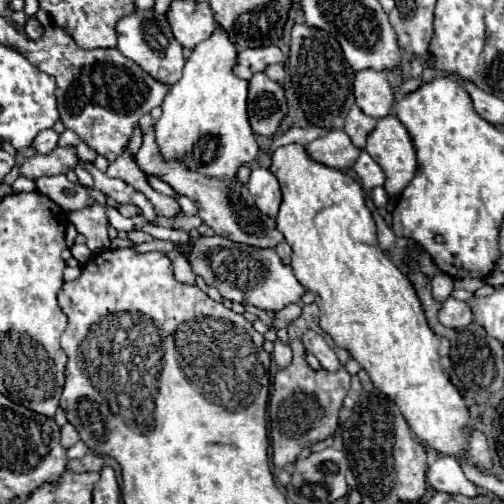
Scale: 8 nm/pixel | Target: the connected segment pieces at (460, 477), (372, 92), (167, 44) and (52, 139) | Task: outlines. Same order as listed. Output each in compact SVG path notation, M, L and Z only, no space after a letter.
M438 456L430 462L430 468L426 472L428 484L438 492L448 494L462 494L462 496L476 496L476 486L464 476L462 466L452 456Z
M360 70L356 72L356 104L372 118L384 118L390 114L394 104L394 92L384 72Z
M154 10L134 12L118 22L116 32L118 32L118 50L126 58L134 60L144 72L148 72L154 80L166 86L172 86L174 82L178 82L178 78L182 76L182 68L184 68L182 46L178 46L176 38L172 36L164 14L158 14Z
M42 130L42 134L38 134L38 138L32 142L32 146L40 152L40 154L48 154L58 146L58 138L60 134L56 130Z

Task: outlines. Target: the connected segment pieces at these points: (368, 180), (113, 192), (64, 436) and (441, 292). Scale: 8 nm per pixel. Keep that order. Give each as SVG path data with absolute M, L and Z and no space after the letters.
M362 150L360 156L358 156L358 160L354 162L354 172L358 174L360 184L362 184L362 188L364 188L366 192L370 192L370 190L376 188L376 186L384 186L384 172L382 172L382 168L372 160L372 156L370 156L366 150Z
M86 162L86 170L92 174L94 178L94 188L104 192L106 196L118 200L118 202L128 202L130 196L132 196L132 188L122 184L122 180L116 180L116 178L108 178L104 172L100 172L92 162Z
M64 424L64 426L62 426L62 430L60 430L60 442L62 442L64 448L70 448L70 446L74 446L76 442L80 442L80 436L78 436L78 432L74 430L72 424Z
M438 272L438 274L432 278L432 294L434 294L434 298L438 298L440 302L444 302L444 300L450 296L452 290L454 290L454 280L452 280L448 274Z

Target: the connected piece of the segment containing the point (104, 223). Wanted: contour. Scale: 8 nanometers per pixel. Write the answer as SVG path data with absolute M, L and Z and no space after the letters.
M98 202L82 208L82 210L76 210L70 214L68 218L76 230L80 234L86 236L86 246L98 254L102 250L110 250L110 238L108 238L108 214L106 214L106 208Z

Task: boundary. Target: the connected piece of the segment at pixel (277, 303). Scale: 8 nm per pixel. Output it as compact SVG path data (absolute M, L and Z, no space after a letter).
M198 234L192 236L192 242L194 242L192 252L186 252L184 248L180 248L180 252L188 256L194 274L202 276L208 286L214 286L222 294L222 298L242 304L254 304L268 312L278 312L292 302L300 302L304 288L294 278L292 268L280 260L274 248L236 244L224 236L198 238Z

